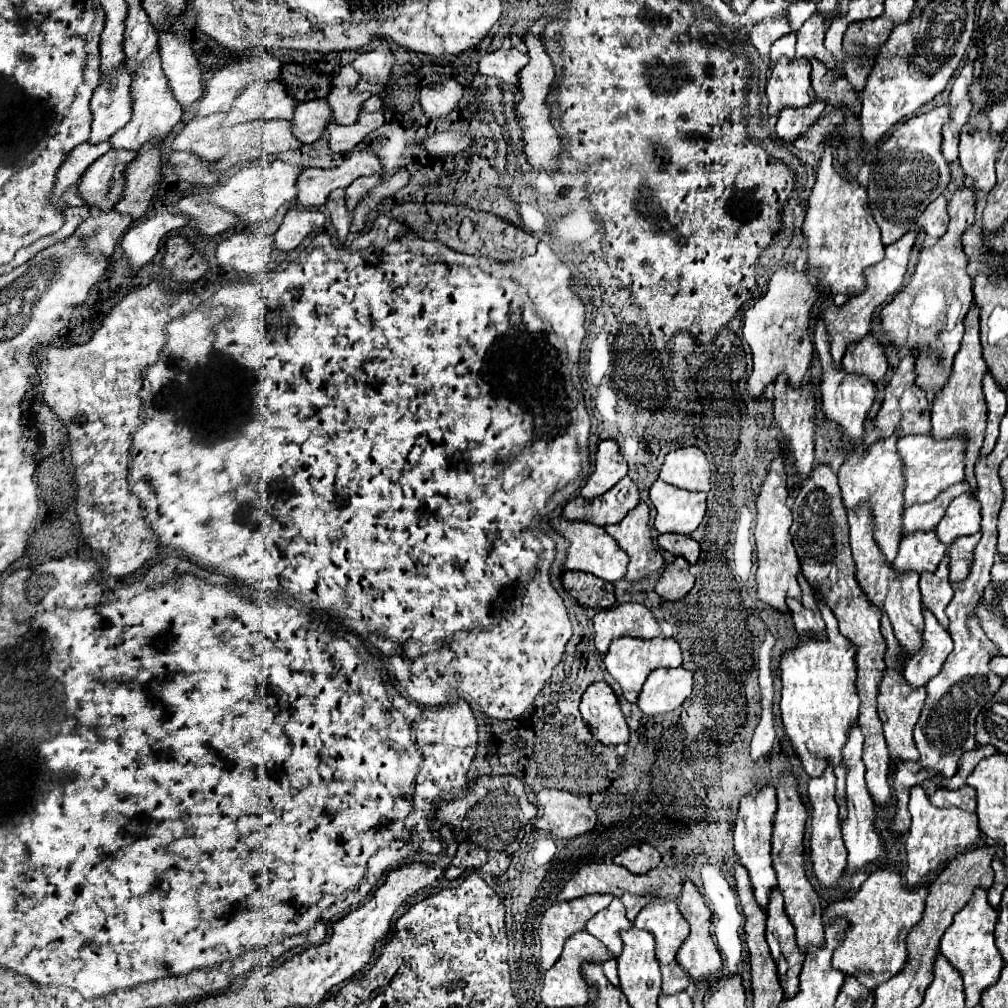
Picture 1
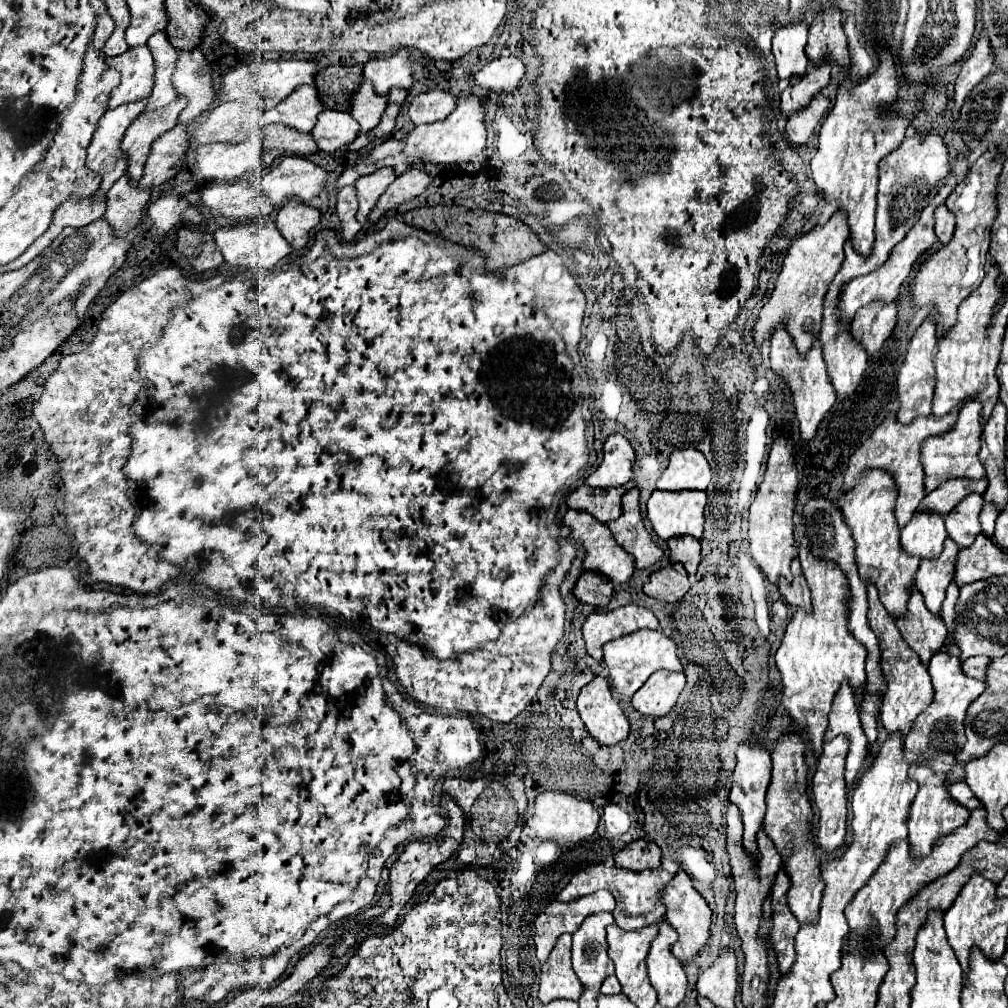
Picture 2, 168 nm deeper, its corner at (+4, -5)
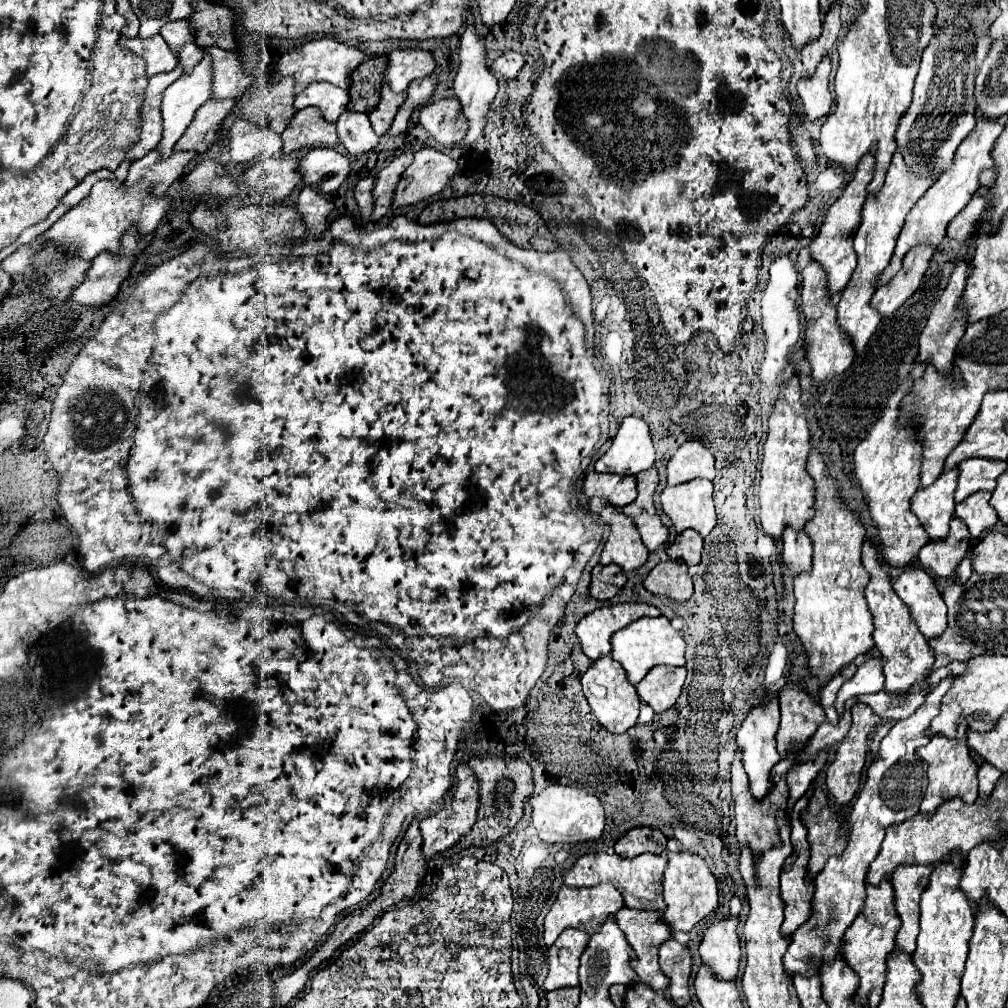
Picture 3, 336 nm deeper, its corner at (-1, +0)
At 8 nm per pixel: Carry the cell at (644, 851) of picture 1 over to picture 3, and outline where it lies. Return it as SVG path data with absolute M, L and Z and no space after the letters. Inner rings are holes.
M633 828L615 842L615 852L623 858L635 858L643 852L663 854L667 838L659 830L651 828Z

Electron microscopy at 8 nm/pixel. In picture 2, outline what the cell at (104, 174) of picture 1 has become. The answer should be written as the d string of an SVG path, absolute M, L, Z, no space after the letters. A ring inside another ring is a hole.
M176 97L176 101L172 101L170 105L156 109L152 113L144 113L140 115L126 131L124 135L124 143L122 149L128 153L128 175L132 185L136 185L144 173L144 165L146 159L150 155L152 143L156 141L156 137L168 133L176 123L178 123L178 115L180 111L186 107L186 99L184 97Z

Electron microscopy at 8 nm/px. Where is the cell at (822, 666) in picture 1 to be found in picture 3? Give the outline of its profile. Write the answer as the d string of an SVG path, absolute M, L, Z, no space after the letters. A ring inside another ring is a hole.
M811 448L809 476L815 480L815 516L805 524L805 532L813 542L813 568L809 574L795 578L795 614L793 630L807 652L807 668L823 688L857 656L867 654L873 642L873 620L865 604L865 584L869 574L861 564L861 544L865 528L857 516L841 504L837 484L825 468L823 456Z

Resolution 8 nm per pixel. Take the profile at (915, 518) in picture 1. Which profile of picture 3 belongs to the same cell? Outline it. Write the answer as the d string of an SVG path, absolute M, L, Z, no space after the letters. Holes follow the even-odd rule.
M965 460L959 466L959 478L957 478L957 490L955 490L955 502L963 502L967 496L979 492L979 490L995 490L995 480L1001 472L1005 472L1007 462L993 462L993 460Z

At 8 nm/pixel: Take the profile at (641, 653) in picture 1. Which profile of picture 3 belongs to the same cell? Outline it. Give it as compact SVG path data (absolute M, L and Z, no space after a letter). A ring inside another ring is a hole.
M665 616L641 618L635 624L629 624L611 636L611 656L625 668L629 682L639 684L645 678L645 674L659 664L685 666L685 640L681 632L673 630Z

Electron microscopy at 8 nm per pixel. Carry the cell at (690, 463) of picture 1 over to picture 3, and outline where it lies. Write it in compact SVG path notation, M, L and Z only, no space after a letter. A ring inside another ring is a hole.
M689 440L673 454L667 464L667 484L683 484L695 478L715 478L715 458L713 454L699 442Z

